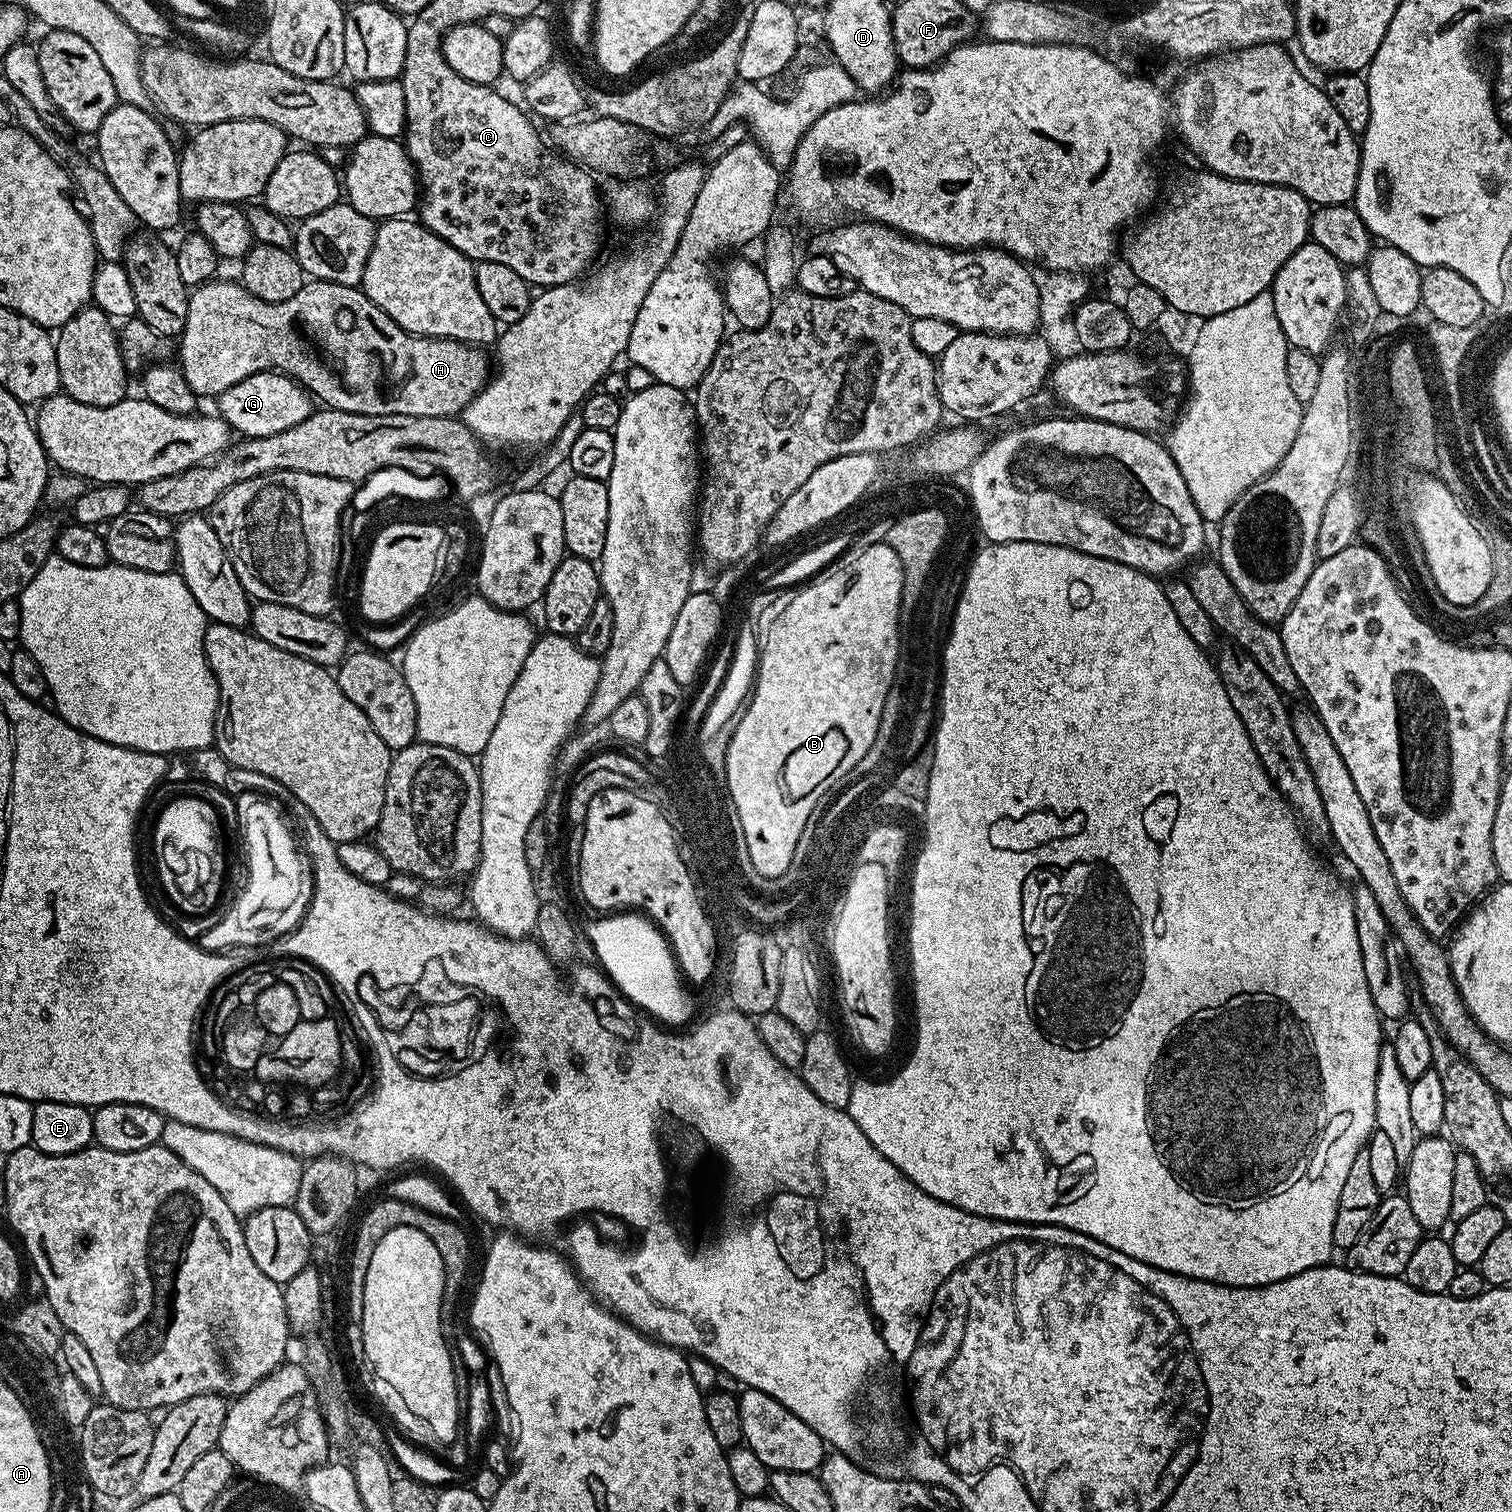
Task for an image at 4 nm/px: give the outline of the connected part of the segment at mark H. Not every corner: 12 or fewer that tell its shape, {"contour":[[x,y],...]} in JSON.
{"contour":[[359,287],[191,289],[197,397],[273,370],[363,416],[454,416],[483,347],[415,336]]}

